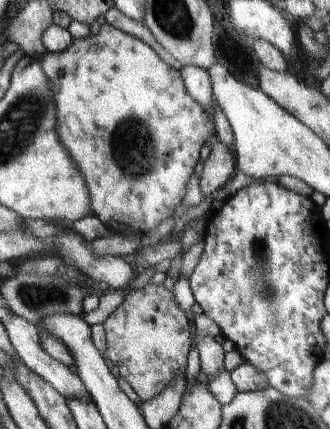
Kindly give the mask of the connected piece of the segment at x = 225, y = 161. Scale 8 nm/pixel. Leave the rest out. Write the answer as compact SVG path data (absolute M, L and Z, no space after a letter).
M216 139L203 166L202 180L199 181L203 195L212 195L216 189L220 189L232 178L235 170L233 150L228 149L220 139Z

